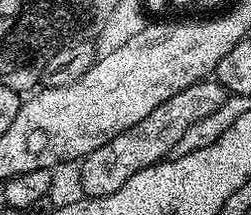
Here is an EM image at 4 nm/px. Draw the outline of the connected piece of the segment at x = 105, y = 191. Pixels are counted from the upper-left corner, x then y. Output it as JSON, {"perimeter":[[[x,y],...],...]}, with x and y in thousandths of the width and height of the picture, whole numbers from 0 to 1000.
{"perimeter":[[[821,372],[741,405],[717,437],[697,437],[689,456],[641,479],[590,544],[562,549],[542,581],[466,623],[462,642],[442,642],[414,679],[371,698],[371,716],[331,740],[319,777],[331,786],[315,800],[315,856],[331,870],[327,907],[351,916],[450,902],[450,884],[482,884],[482,865],[498,865],[498,847],[514,847],[530,809],[633,758],[637,744],[669,740],[689,679],[737,609],[753,605],[773,567],[849,530],[900,451],[900,419],[869,377]]]}

